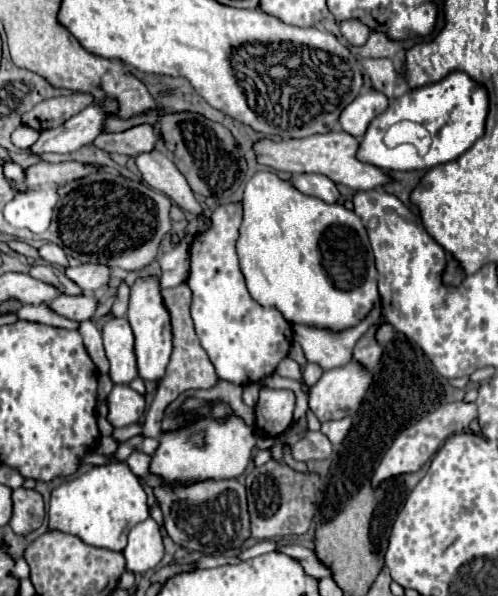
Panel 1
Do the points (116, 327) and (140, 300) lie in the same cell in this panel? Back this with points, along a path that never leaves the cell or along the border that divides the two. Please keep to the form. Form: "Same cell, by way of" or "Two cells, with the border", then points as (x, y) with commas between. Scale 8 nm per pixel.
Two cells, with the border (126, 317), (135, 335), (138, 377)

